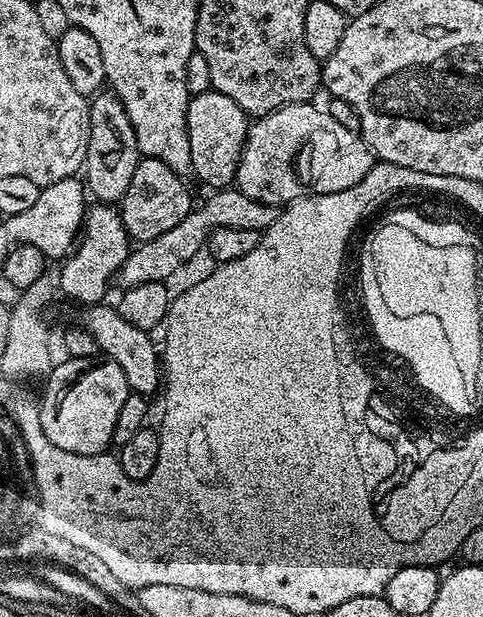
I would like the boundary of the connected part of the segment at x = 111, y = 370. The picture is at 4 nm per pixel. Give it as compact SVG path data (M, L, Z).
M67 357L64 360L64 363L56 362L46 376L47 384L39 404L44 430L42 438L53 441L53 445L69 453L104 454L112 446L117 417L125 399L132 393L129 381L125 381L125 369L109 358L104 358L103 363L95 361L90 365L85 359Z

